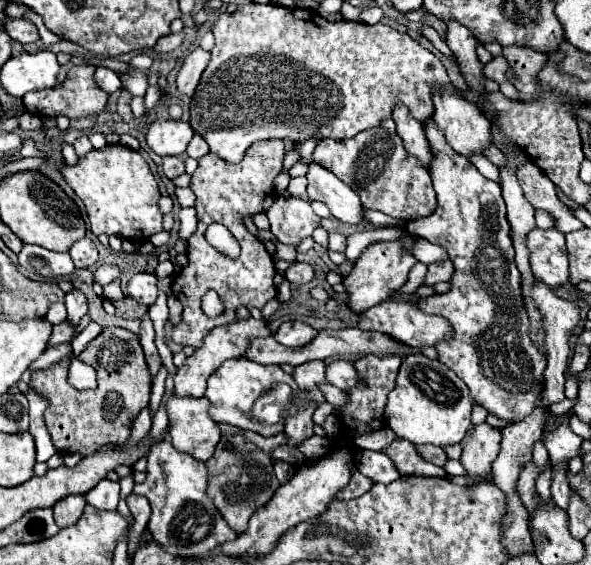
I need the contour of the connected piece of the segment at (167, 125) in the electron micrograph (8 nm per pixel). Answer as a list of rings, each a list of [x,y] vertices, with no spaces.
[[[158,119],[148,127],[146,143],[160,157],[166,157],[166,155],[176,157],[186,151],[192,135],[194,135],[194,131],[186,121]]]

